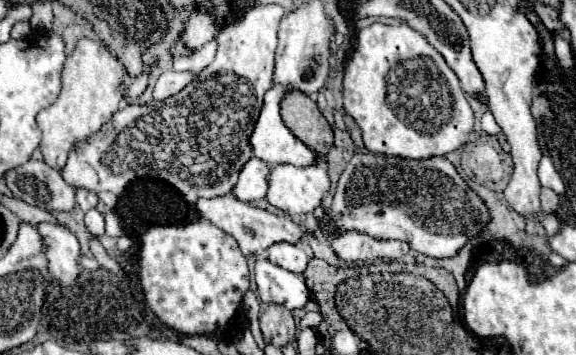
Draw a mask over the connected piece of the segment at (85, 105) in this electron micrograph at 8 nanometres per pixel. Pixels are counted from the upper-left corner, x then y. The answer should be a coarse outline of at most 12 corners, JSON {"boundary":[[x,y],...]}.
{"boundary":[[87,37],[37,115],[47,165],[119,109],[125,67]]}

